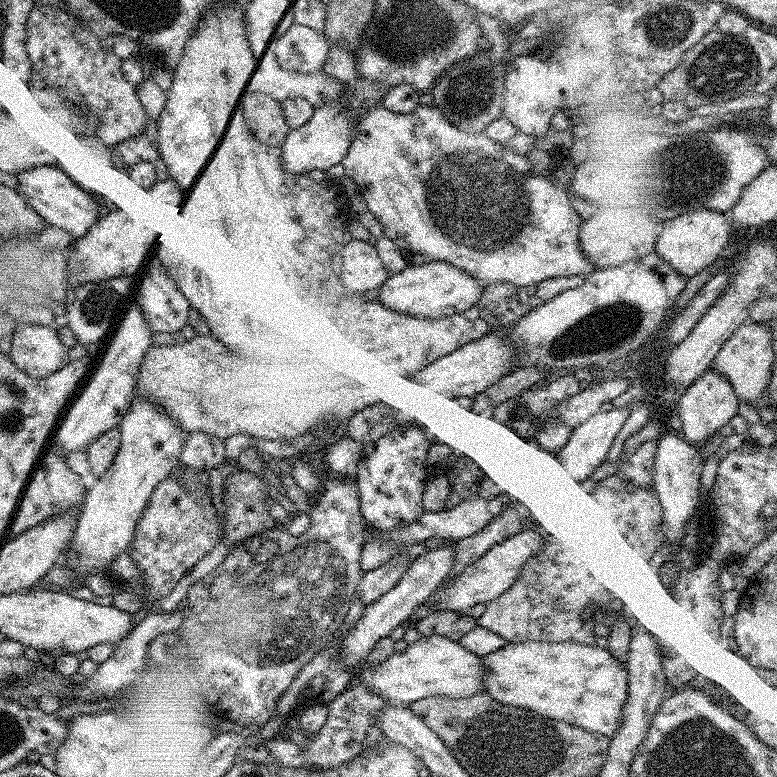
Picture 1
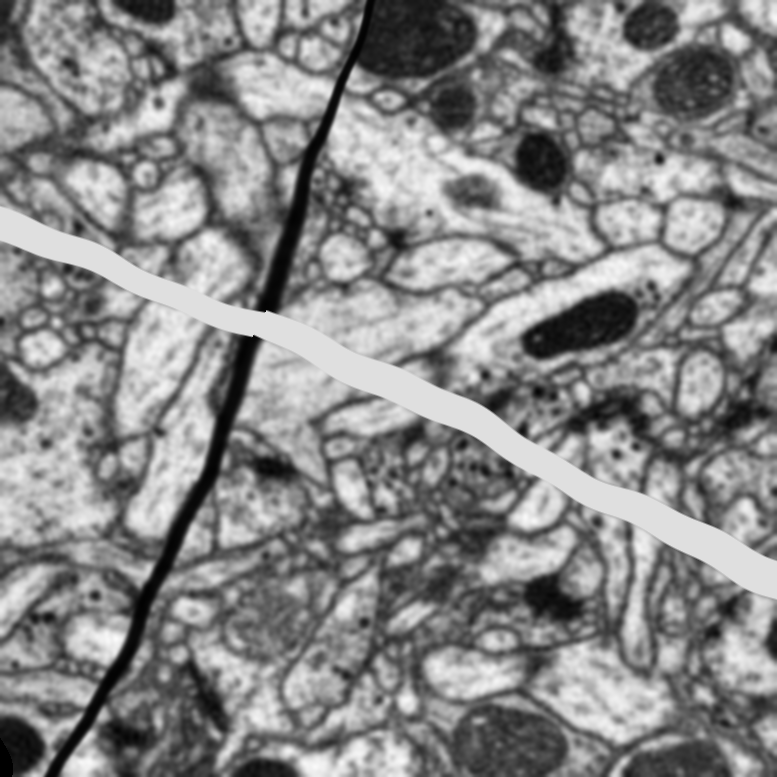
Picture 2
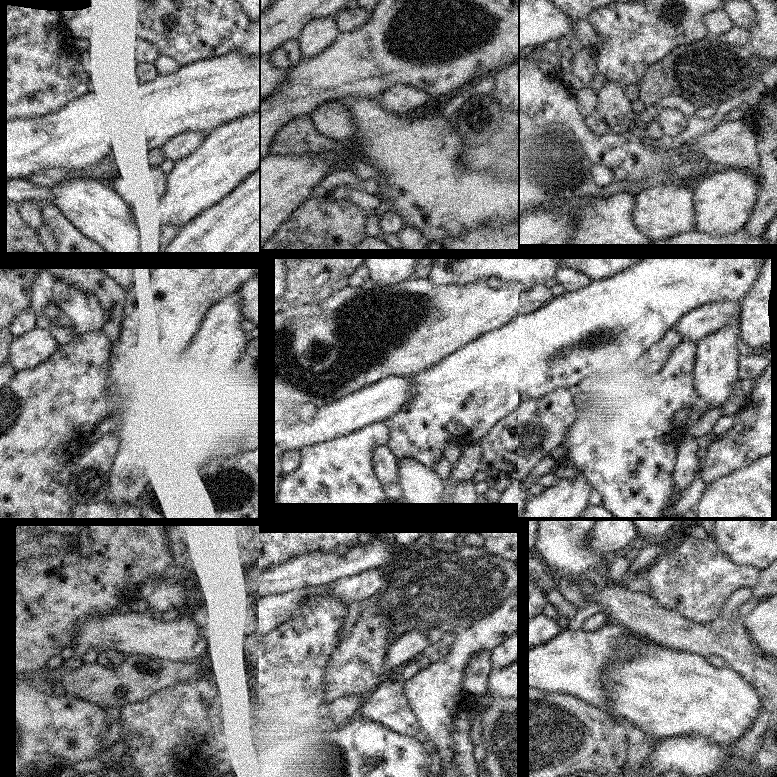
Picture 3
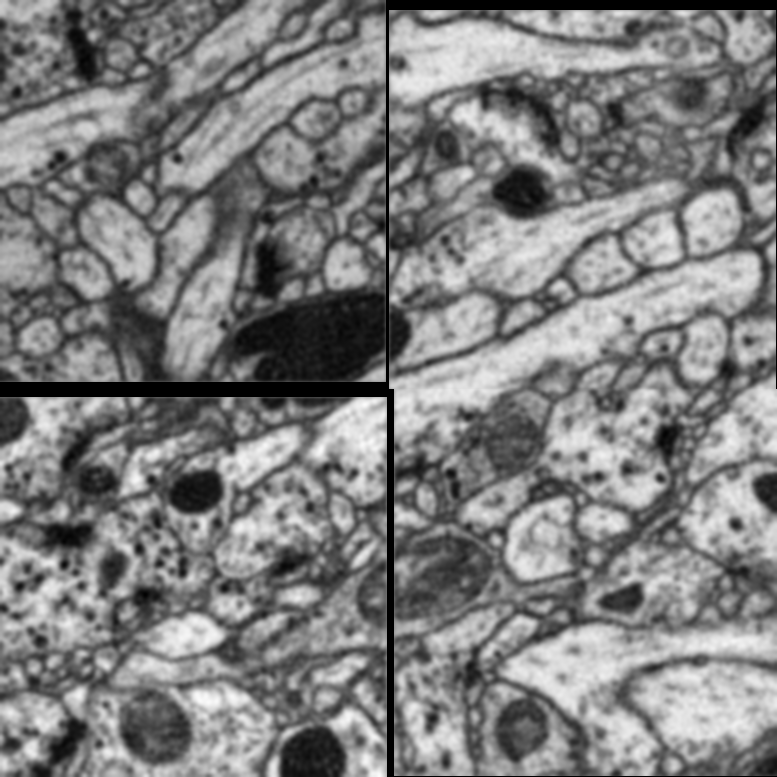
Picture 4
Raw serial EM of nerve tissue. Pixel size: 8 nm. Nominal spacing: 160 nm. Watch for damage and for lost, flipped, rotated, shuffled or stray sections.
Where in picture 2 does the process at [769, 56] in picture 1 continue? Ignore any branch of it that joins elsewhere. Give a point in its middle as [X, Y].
[739, 42]

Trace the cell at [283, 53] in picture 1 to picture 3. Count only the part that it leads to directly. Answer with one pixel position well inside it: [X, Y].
[320, 33]

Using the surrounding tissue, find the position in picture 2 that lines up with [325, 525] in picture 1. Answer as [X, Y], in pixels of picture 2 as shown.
[322, 527]

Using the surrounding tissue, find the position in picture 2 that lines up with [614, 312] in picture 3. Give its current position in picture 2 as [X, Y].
[597, 300]

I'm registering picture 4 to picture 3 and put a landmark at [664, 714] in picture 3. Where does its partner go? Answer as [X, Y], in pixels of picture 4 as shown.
[648, 711]

